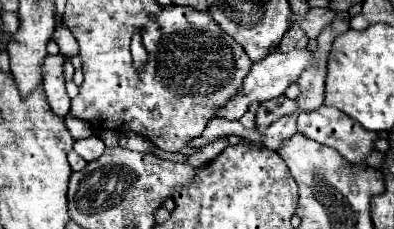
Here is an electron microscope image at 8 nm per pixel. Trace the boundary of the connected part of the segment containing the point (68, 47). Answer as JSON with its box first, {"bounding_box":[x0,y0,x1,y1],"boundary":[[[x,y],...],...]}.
{"bounding_box":[52,24,78,58],"boundary":[[[64,24],[56,28],[52,40],[58,44],[62,56],[66,56],[66,58],[74,58],[74,56],[78,54],[78,44],[76,44],[74,36],[68,32],[68,28],[64,28]]]}

